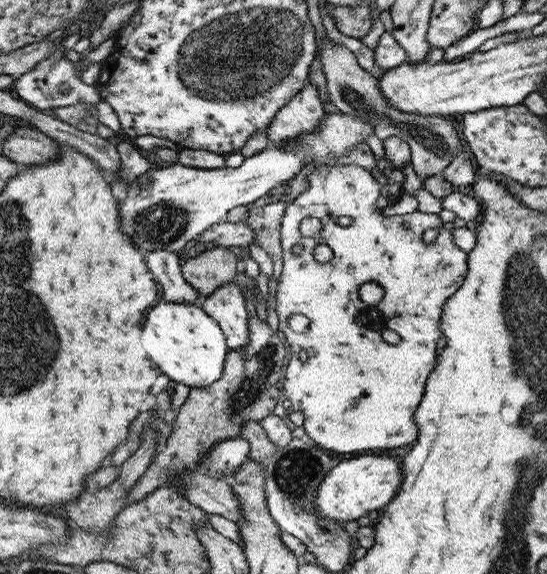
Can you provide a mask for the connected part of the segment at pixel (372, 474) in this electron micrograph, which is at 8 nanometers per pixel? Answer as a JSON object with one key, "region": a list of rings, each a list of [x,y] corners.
{"region":[[[365,455],[357,459],[345,459],[336,463],[329,474],[323,478],[314,495],[314,509],[320,518],[337,522],[357,521],[371,511],[381,511],[398,494],[403,476],[401,462],[395,457]]]}

